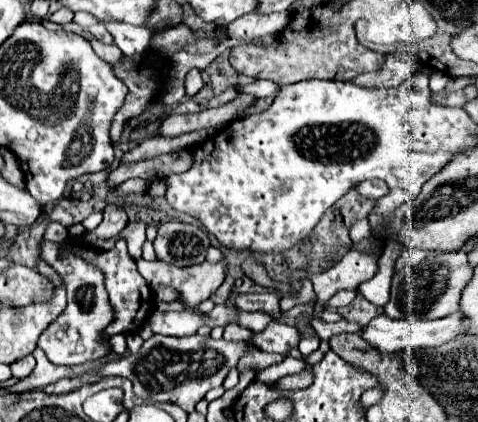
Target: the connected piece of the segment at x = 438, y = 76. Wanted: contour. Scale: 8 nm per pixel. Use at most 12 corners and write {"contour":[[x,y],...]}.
{"contour":[[434,71],[430,79],[432,91],[442,91],[450,77]]}

